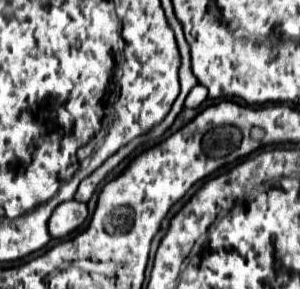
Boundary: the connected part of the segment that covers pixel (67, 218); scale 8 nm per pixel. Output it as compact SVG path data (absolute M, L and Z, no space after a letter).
M77 199L65 201L55 207L53 217L49 219L49 231L53 233L55 239L61 239L61 237L69 235L71 231L79 229L85 223L87 215L89 215L89 211L87 211L85 203L81 203Z

